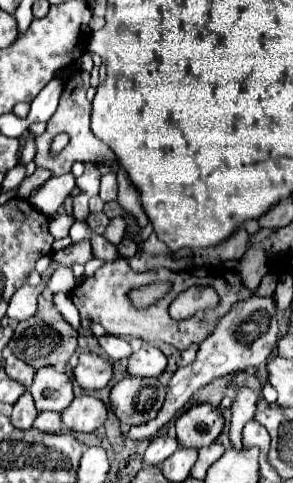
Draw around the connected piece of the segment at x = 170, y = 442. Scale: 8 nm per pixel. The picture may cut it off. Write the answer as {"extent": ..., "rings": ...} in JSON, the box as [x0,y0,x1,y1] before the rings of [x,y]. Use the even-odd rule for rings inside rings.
{"extent":[143,433,179,465],"rings":[[[161,433],[157,437],[151,439],[143,461],[149,465],[161,465],[169,455],[175,453],[175,449],[179,447],[179,441],[167,433]]]}

